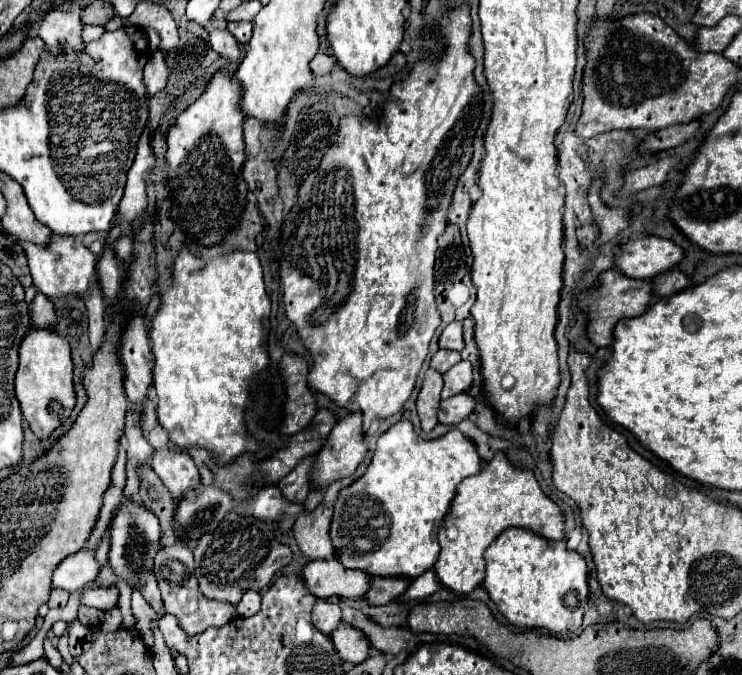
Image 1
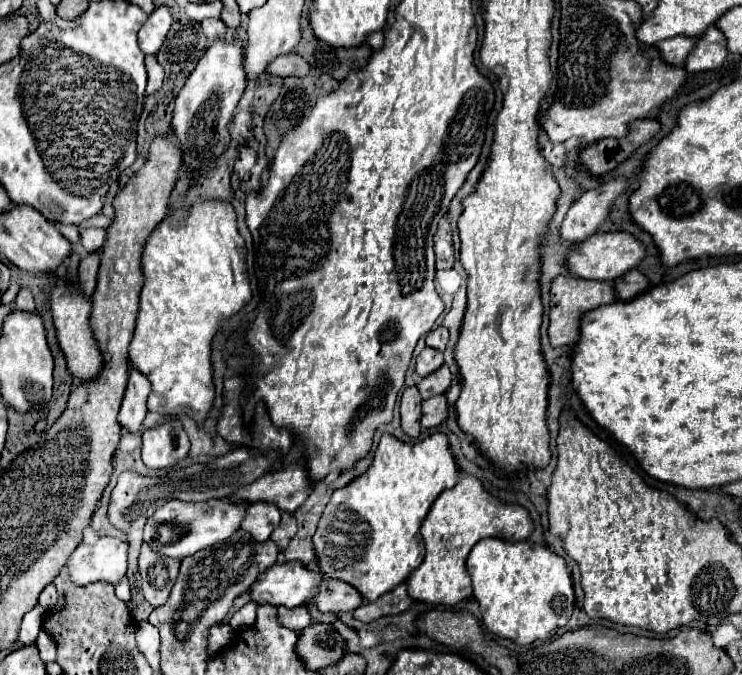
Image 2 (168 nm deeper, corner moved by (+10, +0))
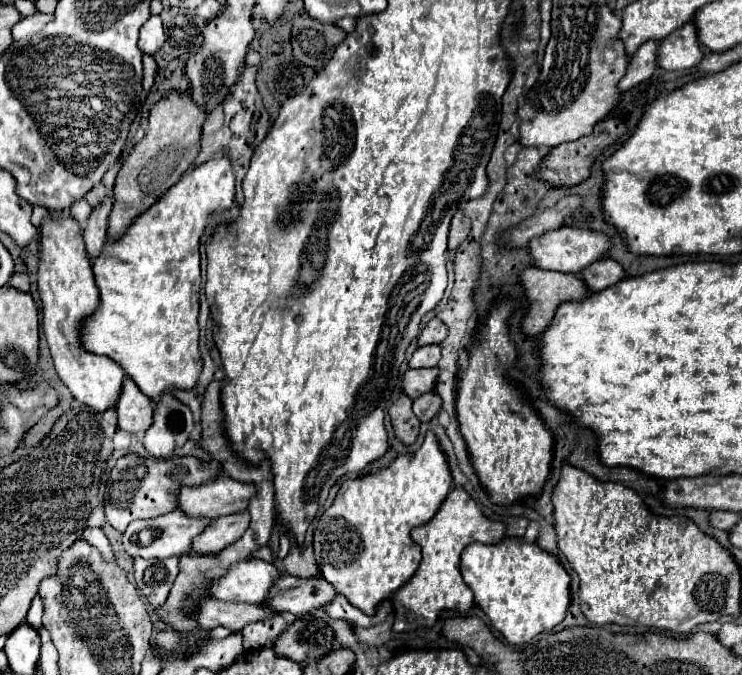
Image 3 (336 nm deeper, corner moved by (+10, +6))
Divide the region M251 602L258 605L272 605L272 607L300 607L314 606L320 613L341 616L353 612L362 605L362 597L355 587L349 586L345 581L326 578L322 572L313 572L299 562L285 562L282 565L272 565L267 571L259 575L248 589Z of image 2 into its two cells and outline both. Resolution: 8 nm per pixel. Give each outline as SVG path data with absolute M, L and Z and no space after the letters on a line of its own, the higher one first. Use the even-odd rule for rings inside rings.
M285 562L259 575L248 592L255 606L300 607L315 596L324 578L322 572L310 571L302 563Z
M325 577L323 582L318 584L315 596L307 601L306 607L314 606L320 613L341 616L353 612L362 602L362 597L355 587L349 586L345 581Z

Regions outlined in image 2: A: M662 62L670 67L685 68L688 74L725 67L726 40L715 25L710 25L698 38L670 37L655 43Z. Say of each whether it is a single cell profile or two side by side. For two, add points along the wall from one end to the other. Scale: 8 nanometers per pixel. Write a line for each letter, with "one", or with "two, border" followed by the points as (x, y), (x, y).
A: two, border (697, 38), (685, 56), (682, 67)

